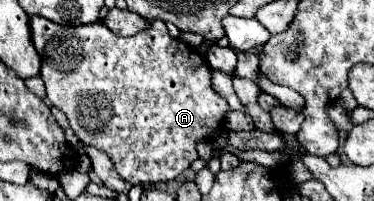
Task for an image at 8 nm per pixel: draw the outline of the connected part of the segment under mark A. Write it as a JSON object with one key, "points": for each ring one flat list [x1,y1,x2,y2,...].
{"points":[[30,17,30,27,32,27,32,41,34,41,34,47,38,51,38,55,42,57,42,67,40,67,40,77,46,85,46,97,50,101,50,105,58,107,66,117,68,117,68,123,72,127,72,131,76,133,76,137,86,143,86,145,94,145,96,149,104,151,118,175,128,181,130,185,146,185,146,183,160,183,160,181,172,181,176,179,186,167,190,167,192,161,196,161,196,141,198,139,206,139,206,141,212,141,214,135,224,127,224,113,230,109,226,99,222,99,214,89,212,89,212,81,210,81,210,67,206,63,206,59,202,55,198,55,190,45,186,45,184,41,180,39,172,39,168,35,168,29,166,29,166,23,160,21,160,19,154,19,150,23,150,27,142,33,136,33,132,37,120,37,116,33,112,33,108,27,104,27,102,23,90,23,90,25,80,25,80,27,70,27,70,25,58,25,54,21,48,21,48,19,42,19,42,17]]}

